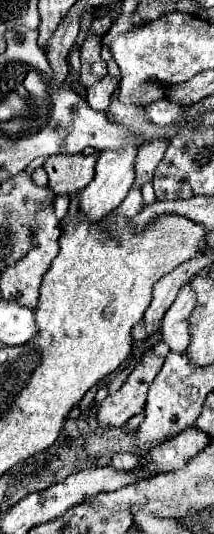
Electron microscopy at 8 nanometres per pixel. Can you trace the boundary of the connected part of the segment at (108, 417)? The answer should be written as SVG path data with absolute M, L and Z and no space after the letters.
M146 350L136 370L130 372L128 380L120 390L114 394L108 394L98 406L96 406L96 420L100 426L124 426L128 418L144 410L146 404L146 392L154 380L154 376L160 372L164 360L156 356L152 350Z

